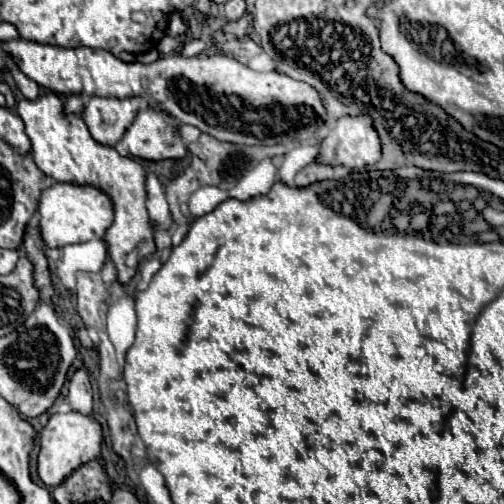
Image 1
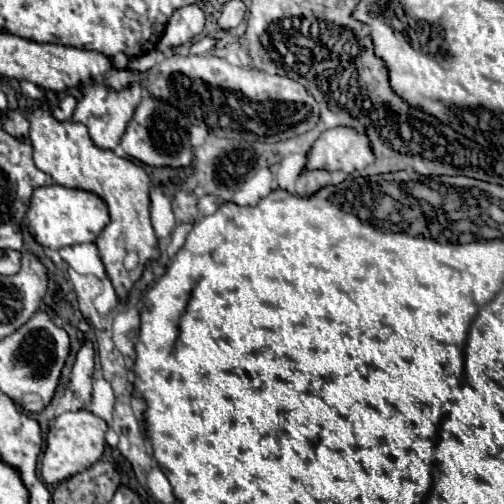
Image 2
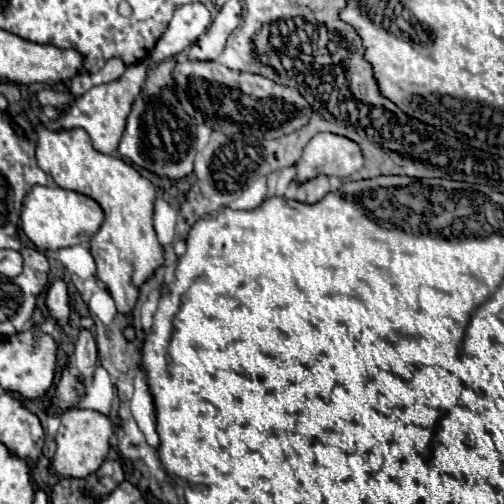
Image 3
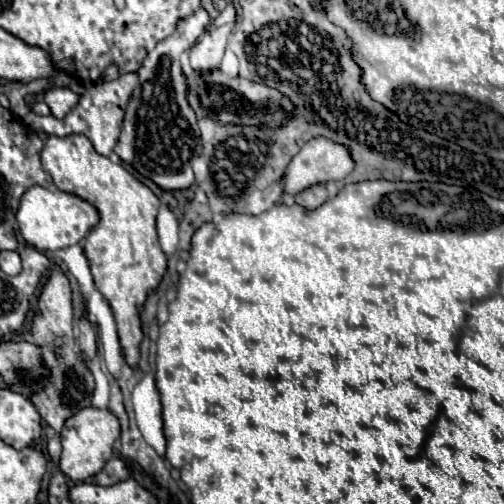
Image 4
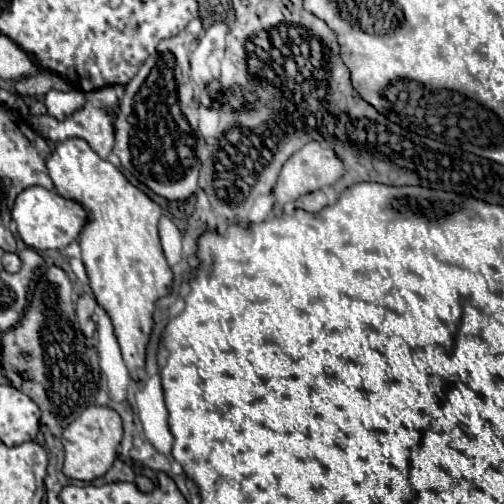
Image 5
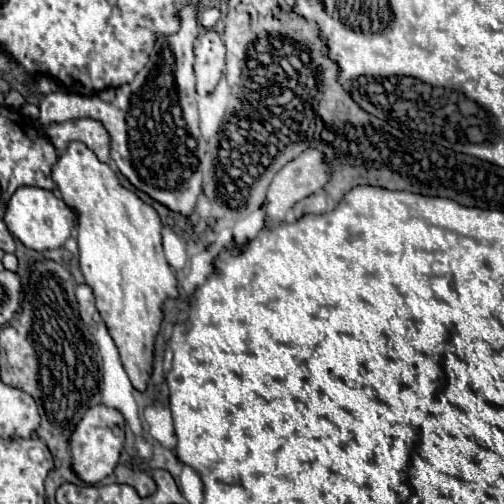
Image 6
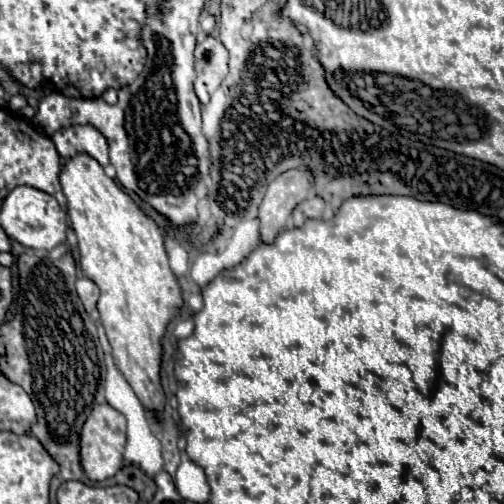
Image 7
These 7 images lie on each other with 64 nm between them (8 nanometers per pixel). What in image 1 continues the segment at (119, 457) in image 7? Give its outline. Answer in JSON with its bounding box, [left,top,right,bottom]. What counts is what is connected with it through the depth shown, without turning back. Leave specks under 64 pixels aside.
[38,412,102,486]

